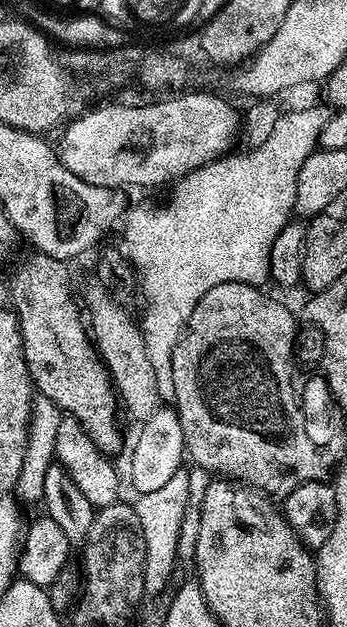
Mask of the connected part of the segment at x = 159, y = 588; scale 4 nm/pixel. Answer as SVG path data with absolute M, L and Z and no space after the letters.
M180 468L159 489L151 493L139 495L133 502L135 513L142 527L143 541L146 545L146 561L143 569L143 591L147 600L163 596L174 571L174 561L177 562L176 547L180 541L182 521L188 515L189 475L185 468Z

